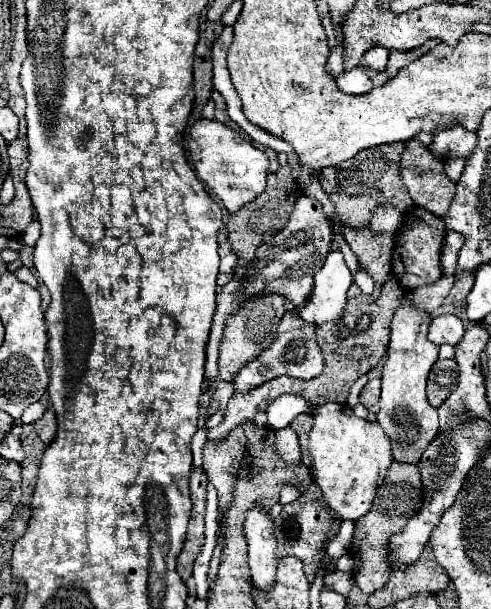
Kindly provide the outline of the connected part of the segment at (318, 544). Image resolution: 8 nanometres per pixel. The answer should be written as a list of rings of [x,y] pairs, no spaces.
[[[312,485],[306,495],[298,497],[294,503],[284,505],[280,517],[274,521],[274,525],[276,525],[274,537],[278,541],[276,557],[278,559],[282,559],[286,555],[298,557],[304,563],[304,573],[306,573],[308,581],[312,583],[318,575],[318,569],[322,567],[322,559],[326,555],[326,545],[338,535],[340,523],[342,523],[342,519],[338,519],[338,515],[334,515],[334,511],[330,511],[330,507],[326,507],[326,501],[322,499],[318,485]]]

